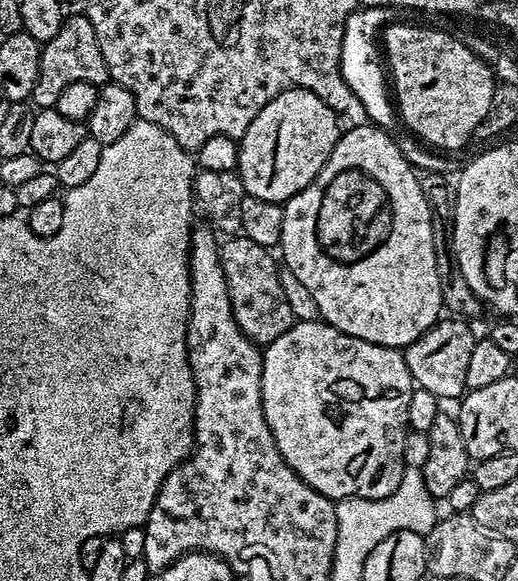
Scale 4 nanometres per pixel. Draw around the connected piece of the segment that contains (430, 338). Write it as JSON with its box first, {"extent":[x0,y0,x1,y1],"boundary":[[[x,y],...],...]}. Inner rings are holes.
{"extent":[403,317,478,401],"boundary":[[[441,317],[431,329],[427,329],[403,354],[407,369],[414,384],[427,393],[435,393],[438,401],[445,399],[460,400],[466,394],[467,365],[471,358],[471,349],[475,349],[478,336],[468,322],[460,317]]]}

